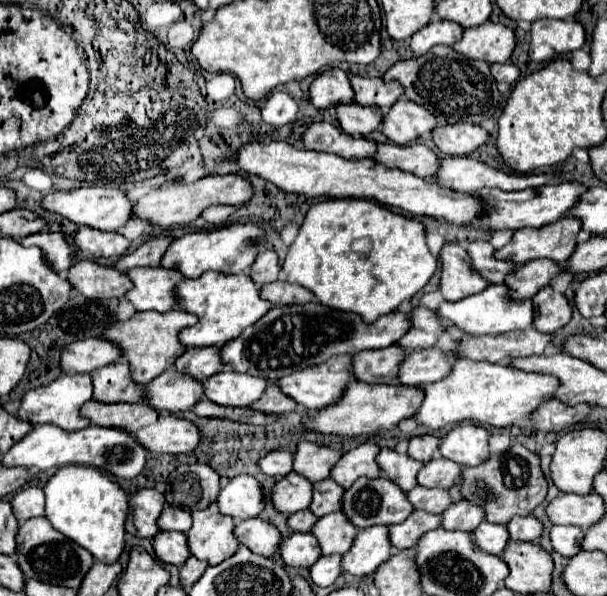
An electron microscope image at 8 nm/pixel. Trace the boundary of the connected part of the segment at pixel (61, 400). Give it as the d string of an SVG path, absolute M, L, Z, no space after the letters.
M61 374L49 386L29 390L21 400L21 408L17 410L17 416L33 424L57 424L65 430L79 430L91 424L89 418L81 416L81 406L91 396L93 396L93 380L89 374Z

